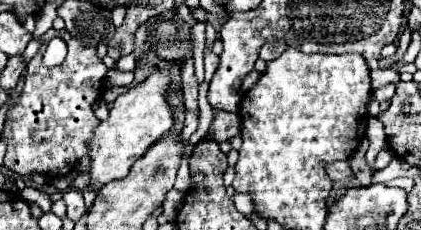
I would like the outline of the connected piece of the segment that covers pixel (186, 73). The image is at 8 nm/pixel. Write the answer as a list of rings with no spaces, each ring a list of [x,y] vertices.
[[[187,55],[181,63],[181,91],[185,97],[185,107],[187,111],[197,111],[197,79],[193,73],[193,59]]]

